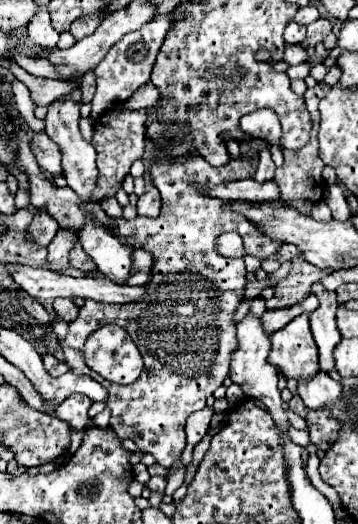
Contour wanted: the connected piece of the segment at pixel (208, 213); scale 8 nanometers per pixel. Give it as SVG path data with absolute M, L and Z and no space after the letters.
M200 156L180 158L176 164L168 164L168 158L158 158L152 162L150 176L162 194L160 218L138 216L134 220L116 220L116 232L120 236L134 236L148 252L156 254L152 280L146 286L148 294L144 300L138 304L114 304L118 310L116 324L130 332L144 356L144 370L136 382L130 386L114 386L108 380L100 380L100 374L84 364L84 340L106 322L104 304L86 300L80 308L80 316L70 322L68 336L62 344L70 370L78 376L90 376L106 388L106 406L112 410L110 426L114 432L120 438L130 438L142 452L152 454L156 462L166 468L180 458L186 446L186 418L192 412L202 410L208 396L222 386L236 348L236 326L232 316L242 300L246 284L244 258L222 258L214 248L214 240L224 232L238 232L244 240L246 254L258 258L274 256L280 248L280 242L266 240L250 220L232 212L232 202L198 194L198 188L204 186L250 178L250 164L250 158L238 158L222 168L214 168Z

